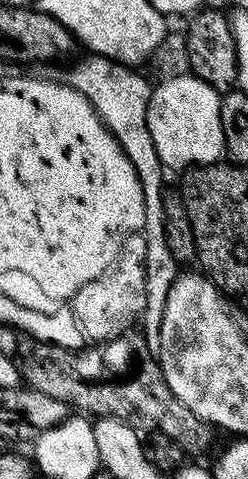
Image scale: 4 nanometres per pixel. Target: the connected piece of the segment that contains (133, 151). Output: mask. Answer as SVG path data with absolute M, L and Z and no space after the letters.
M91 54L71 69L66 81L95 107L100 120L115 135L124 153L131 159L132 165L140 172L145 188L152 189L161 185L164 169L148 125L148 105L152 85L138 71L133 66Z

